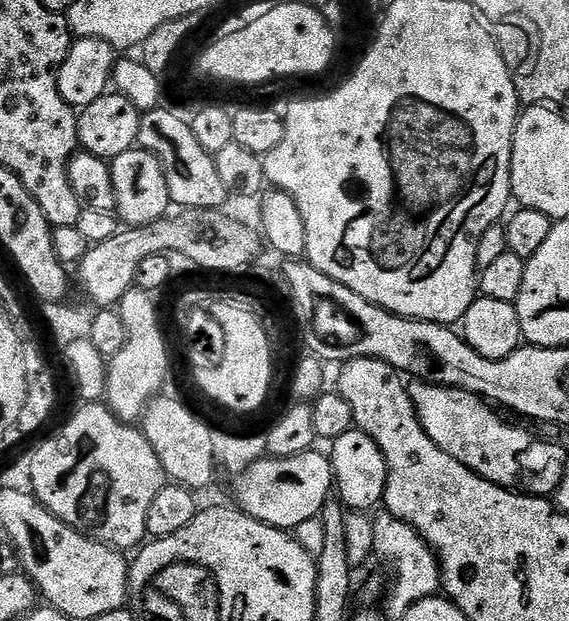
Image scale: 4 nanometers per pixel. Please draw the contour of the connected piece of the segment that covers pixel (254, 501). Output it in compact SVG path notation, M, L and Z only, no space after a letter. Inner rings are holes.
M310 450L303 454L295 454L291 458L260 458L252 461L245 471L240 473L241 481L237 484L236 507L247 513L251 518L263 522L272 528L296 530L303 522L316 520L323 510L323 502L334 491L333 465L330 457L318 450Z

